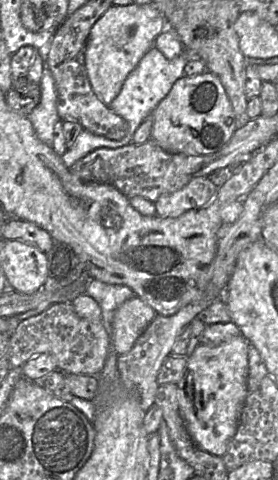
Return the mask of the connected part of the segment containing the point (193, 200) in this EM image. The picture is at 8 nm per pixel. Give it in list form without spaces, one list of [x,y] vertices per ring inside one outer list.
[[[195,177],[180,190],[162,194],[156,200],[153,203],[156,216],[174,218],[190,210],[205,207],[216,198],[218,190],[209,177]]]

